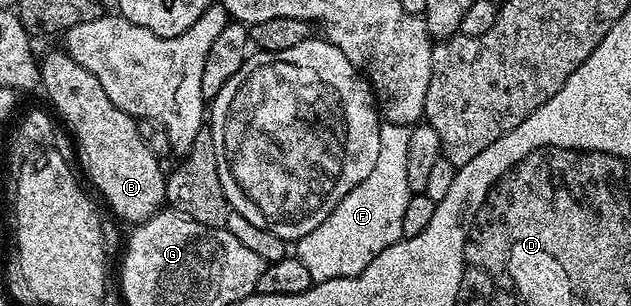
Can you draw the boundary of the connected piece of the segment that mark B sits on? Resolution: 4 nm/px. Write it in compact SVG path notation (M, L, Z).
M67 51L60 53L48 53L39 62L40 85L48 92L48 97L52 100L55 116L76 136L76 149L84 153L84 165L88 168L88 177L92 180L92 185L104 196L104 201L121 217L124 221L139 223L148 217L159 213L165 204L164 182L166 180L165 170L160 170L160 161L156 158L156 153L144 142L144 137L140 134L137 118L131 117L126 111L114 107L110 103L110 95L102 91L102 83L82 67L82 63L74 63L70 59Z

